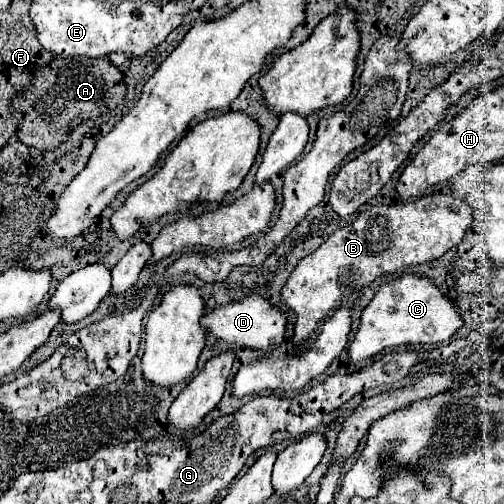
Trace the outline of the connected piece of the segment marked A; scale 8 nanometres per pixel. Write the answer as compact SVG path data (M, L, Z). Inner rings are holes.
M56 58L48 64L46 70L40 70L32 88L26 96L18 96L12 102L12 108L24 110L24 118L18 124L16 136L20 142L28 146L36 146L38 150L54 150L62 144L70 130L74 130L82 120L100 118L102 114L110 114L116 110L126 98L126 82L124 74L112 66L108 58Z

